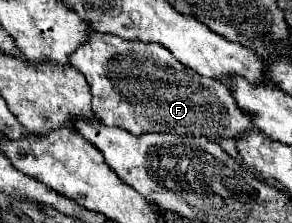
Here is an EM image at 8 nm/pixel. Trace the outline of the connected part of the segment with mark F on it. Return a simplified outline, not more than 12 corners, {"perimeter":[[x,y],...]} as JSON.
{"perimeter":[[90,32],[70,56],[98,118],[218,140],[254,128],[160,44]]}

